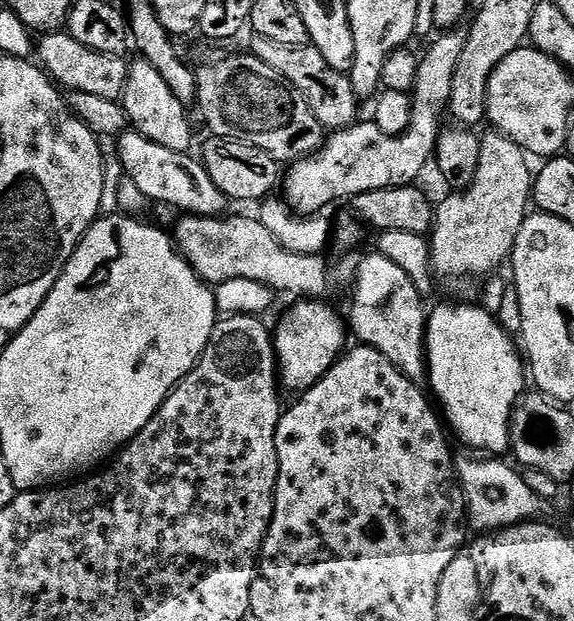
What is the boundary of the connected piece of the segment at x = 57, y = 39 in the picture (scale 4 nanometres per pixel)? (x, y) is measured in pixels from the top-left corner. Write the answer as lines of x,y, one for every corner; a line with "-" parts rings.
65,31
45,34
37,42
36,57
41,68
63,90
88,91
91,95
101,95
104,99
118,101
126,89
128,65
123,58
92,51
84,47
84,43
76,43
76,39
72,39
72,35

